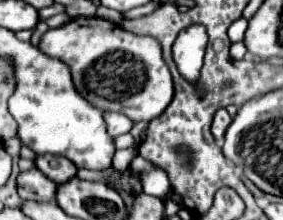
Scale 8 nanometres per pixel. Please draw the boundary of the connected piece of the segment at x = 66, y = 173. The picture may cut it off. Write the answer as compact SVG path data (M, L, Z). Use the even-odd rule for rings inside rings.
M36 155L34 163L54 183L66 183L76 175L76 165L60 155Z

